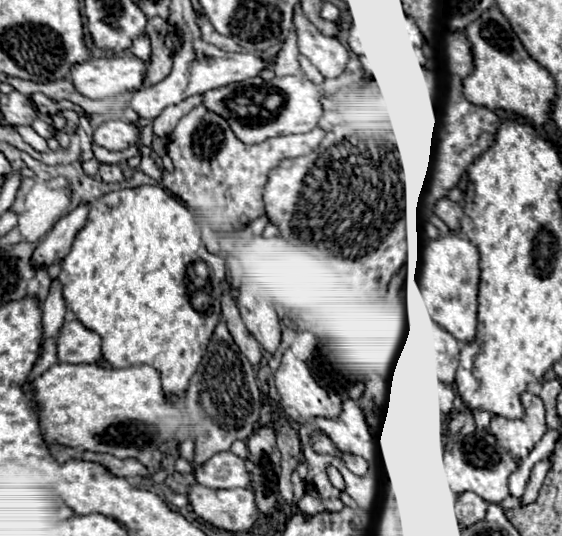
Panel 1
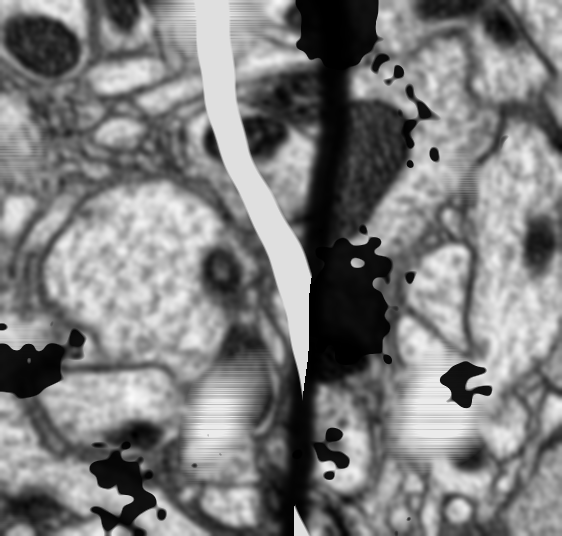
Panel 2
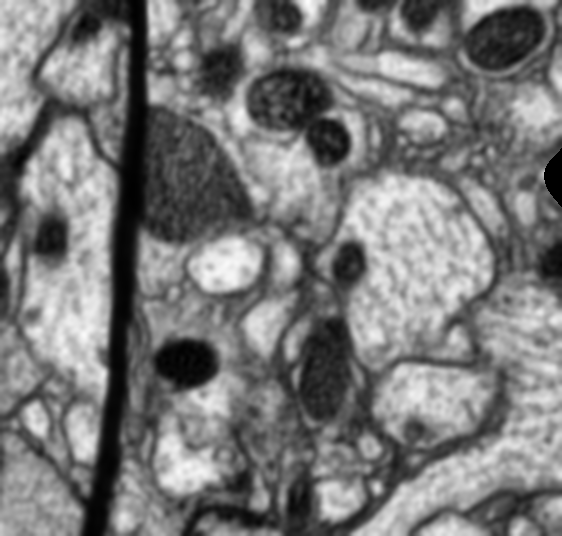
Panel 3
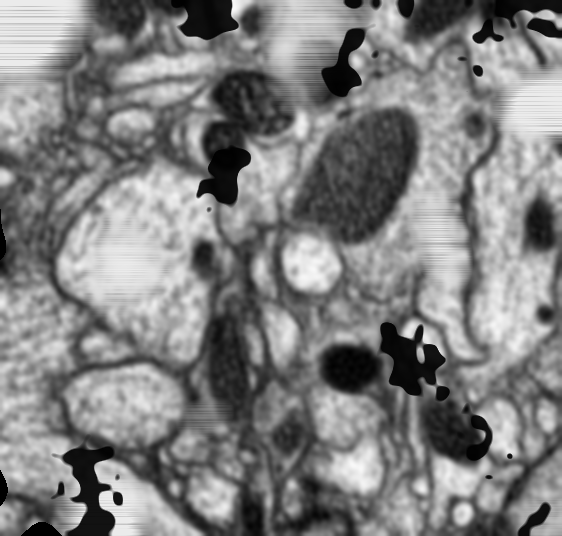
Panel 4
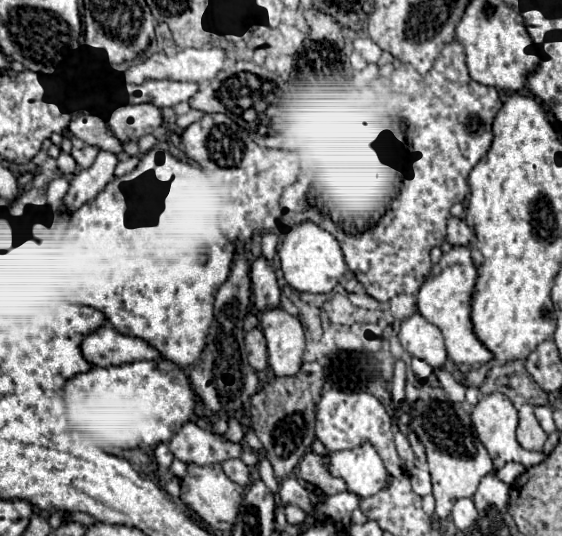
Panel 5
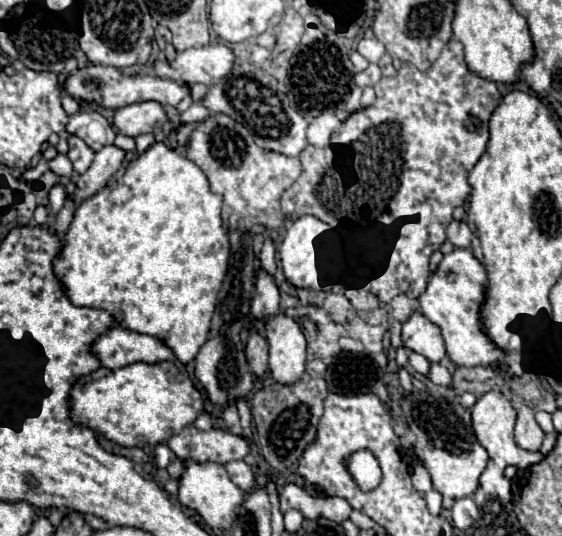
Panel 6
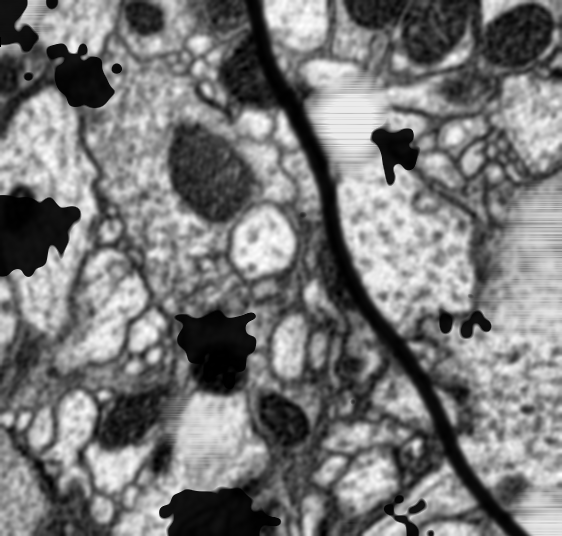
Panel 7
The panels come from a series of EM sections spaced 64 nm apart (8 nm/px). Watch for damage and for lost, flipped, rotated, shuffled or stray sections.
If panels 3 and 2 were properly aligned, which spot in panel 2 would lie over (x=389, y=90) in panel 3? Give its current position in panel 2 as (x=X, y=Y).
(x=156, y=95)

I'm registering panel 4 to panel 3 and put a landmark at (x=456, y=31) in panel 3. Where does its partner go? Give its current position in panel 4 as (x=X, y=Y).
(x=93, y=32)

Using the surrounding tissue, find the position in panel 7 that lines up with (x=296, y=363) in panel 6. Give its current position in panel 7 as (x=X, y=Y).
(x=279, y=356)

